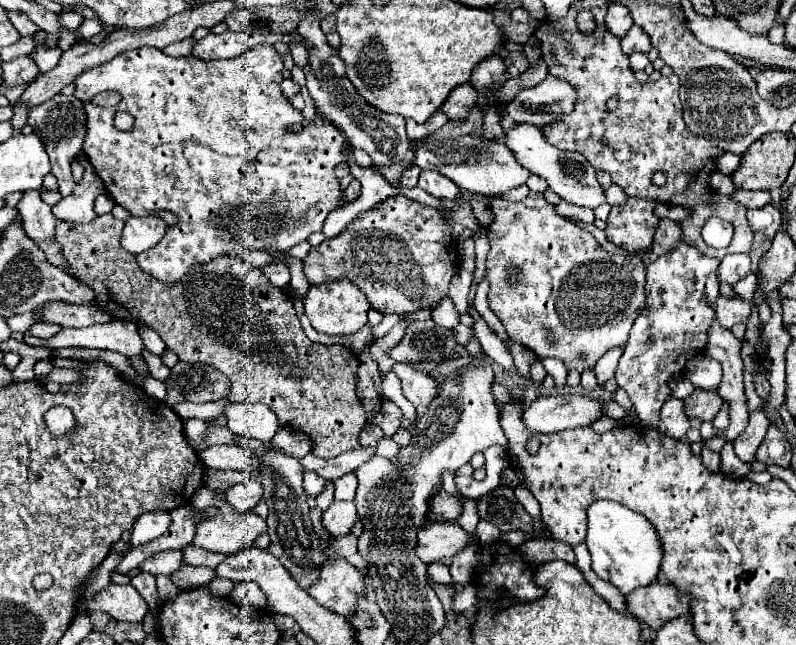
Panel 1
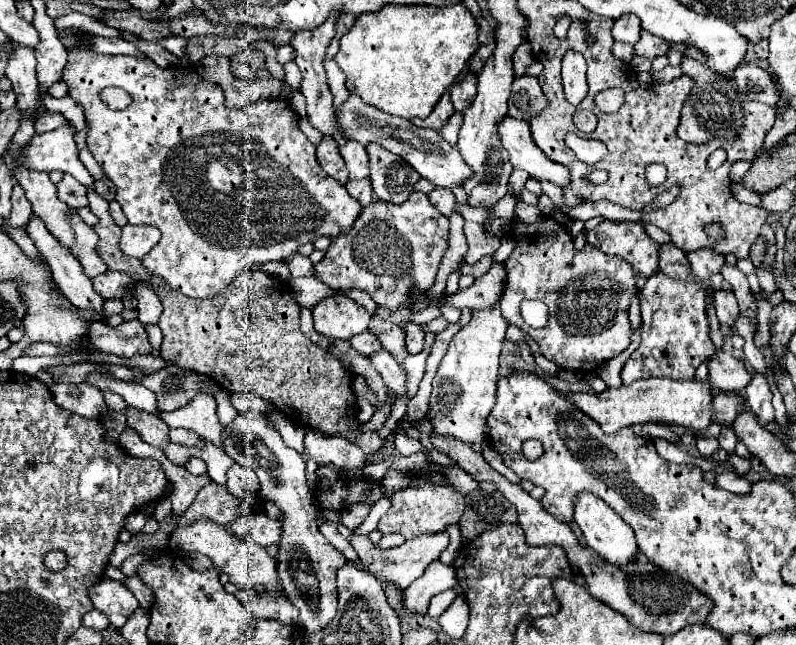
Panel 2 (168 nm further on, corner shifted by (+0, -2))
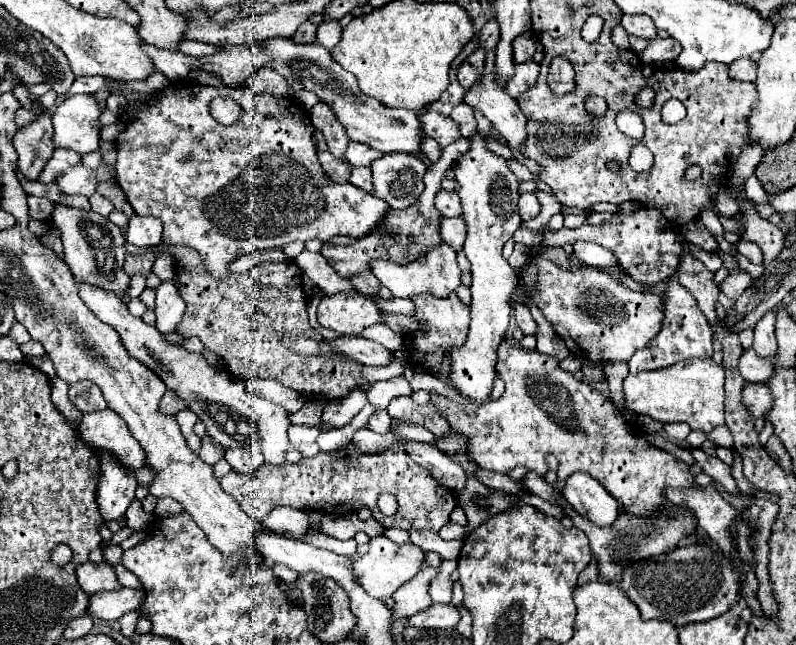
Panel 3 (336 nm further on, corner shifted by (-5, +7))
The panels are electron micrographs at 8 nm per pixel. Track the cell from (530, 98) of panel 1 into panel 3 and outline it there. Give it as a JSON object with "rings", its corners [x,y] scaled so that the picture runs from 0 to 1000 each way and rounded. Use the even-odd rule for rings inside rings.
{"rings":[[[656,96],[648,99],[648,112],[641,121],[641,130],[636,133],[636,143],[648,152],[651,146],[661,143],[663,136],[668,136],[673,130],[673,121],[678,115],[678,102],[673,96]]]}

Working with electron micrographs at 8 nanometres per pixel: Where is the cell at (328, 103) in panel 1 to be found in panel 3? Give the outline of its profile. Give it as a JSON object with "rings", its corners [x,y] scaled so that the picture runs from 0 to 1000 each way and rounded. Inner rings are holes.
{"rings":[[[482,239],[470,248],[470,304],[490,316],[490,322],[513,322],[525,313],[533,295],[535,254],[515,239]]]}

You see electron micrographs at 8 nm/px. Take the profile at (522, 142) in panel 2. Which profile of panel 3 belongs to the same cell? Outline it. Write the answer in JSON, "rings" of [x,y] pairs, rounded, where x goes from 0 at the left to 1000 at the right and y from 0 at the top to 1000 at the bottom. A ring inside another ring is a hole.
{"rings":[[[621,112],[608,115],[603,127],[585,143],[583,158],[606,174],[641,226],[653,229],[653,223],[661,220],[661,180],[648,155],[641,152],[633,136],[621,130]]]}

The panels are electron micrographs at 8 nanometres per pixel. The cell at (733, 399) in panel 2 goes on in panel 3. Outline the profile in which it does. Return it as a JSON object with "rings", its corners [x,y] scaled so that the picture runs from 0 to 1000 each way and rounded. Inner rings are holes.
{"rings":[[[937,595],[932,617],[947,648],[962,648],[967,639],[967,626],[972,626],[965,595]]]}

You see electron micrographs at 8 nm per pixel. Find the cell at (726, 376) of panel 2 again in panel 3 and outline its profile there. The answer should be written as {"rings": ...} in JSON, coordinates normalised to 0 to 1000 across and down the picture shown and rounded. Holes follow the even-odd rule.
{"rings":[[[937,543],[932,552],[930,552],[930,580],[937,592],[957,592],[962,595],[972,577],[972,564],[975,564],[975,555],[972,558],[955,558],[955,552],[950,552],[947,543]]]}

